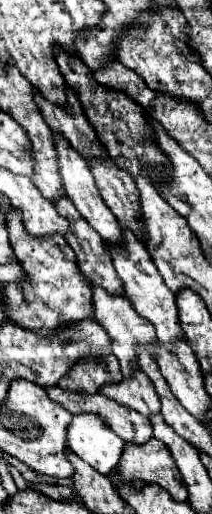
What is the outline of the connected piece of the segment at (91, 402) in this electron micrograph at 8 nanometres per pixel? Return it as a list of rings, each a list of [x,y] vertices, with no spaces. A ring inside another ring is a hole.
[[[59,386],[47,390],[49,398],[61,404],[73,416],[77,414],[97,414],[101,420],[113,428],[113,432],[129,444],[145,444],[153,438],[153,428],[147,418],[135,414],[135,410],[127,410],[127,406],[119,406],[109,398],[99,394],[91,394],[91,398],[83,398],[83,394],[67,394],[67,390],[59,390]]]

